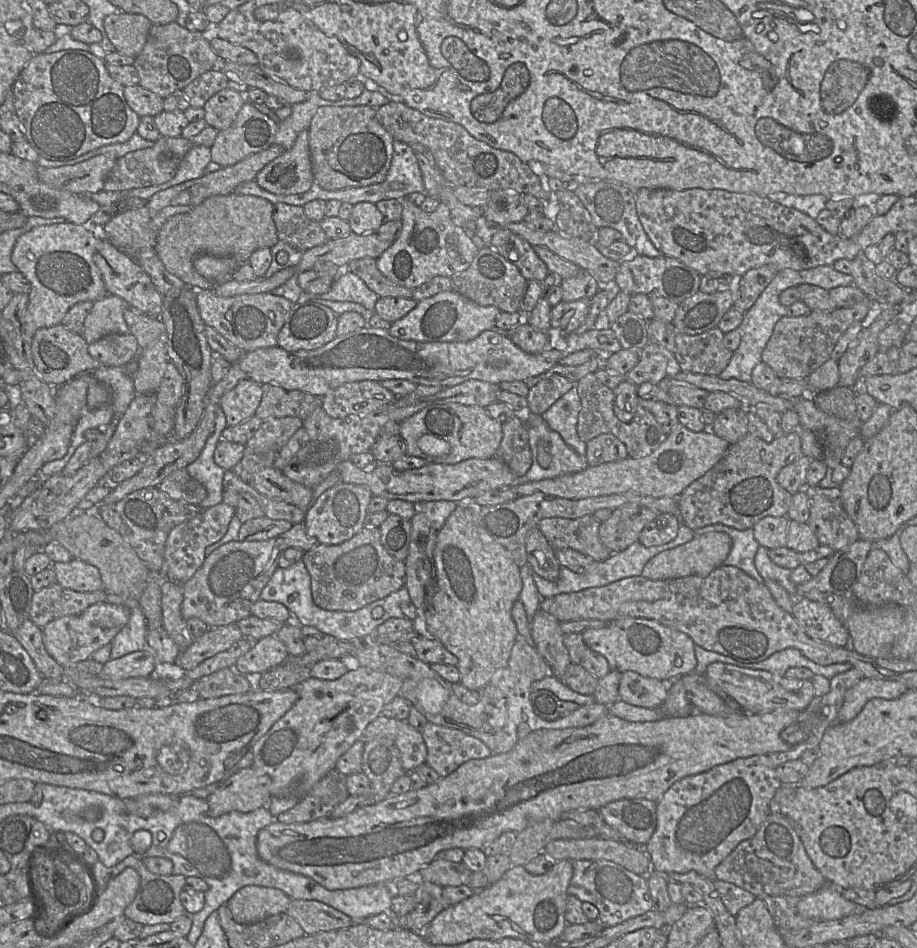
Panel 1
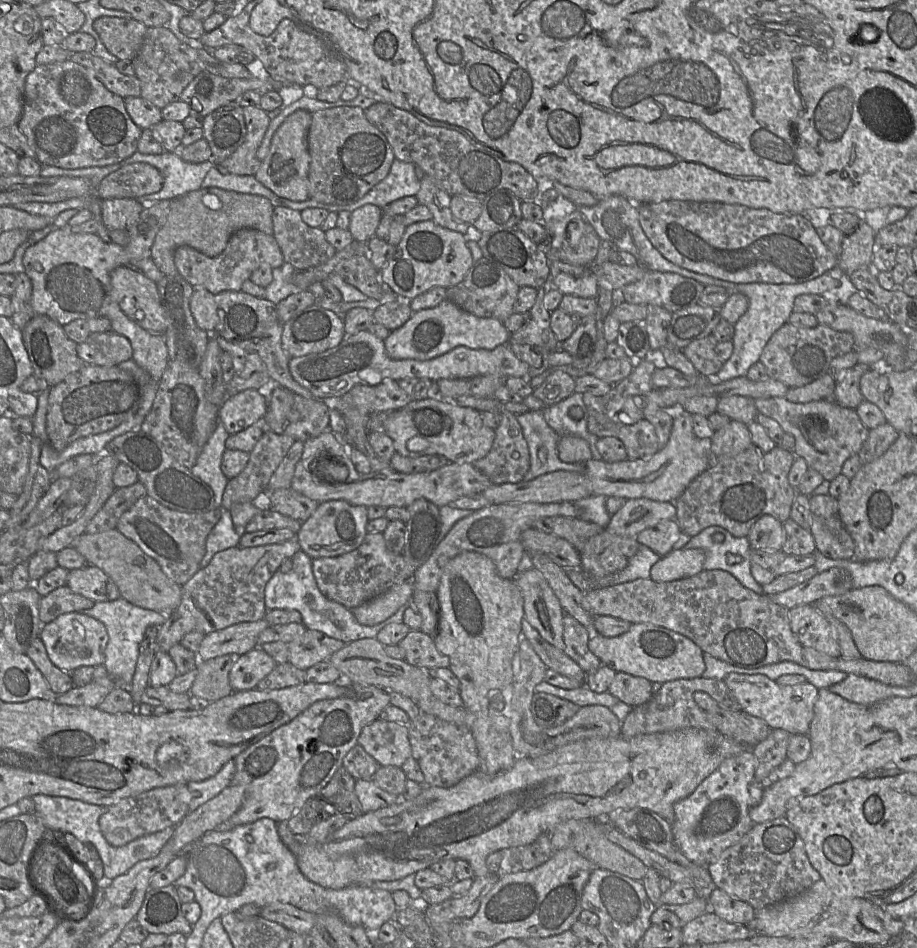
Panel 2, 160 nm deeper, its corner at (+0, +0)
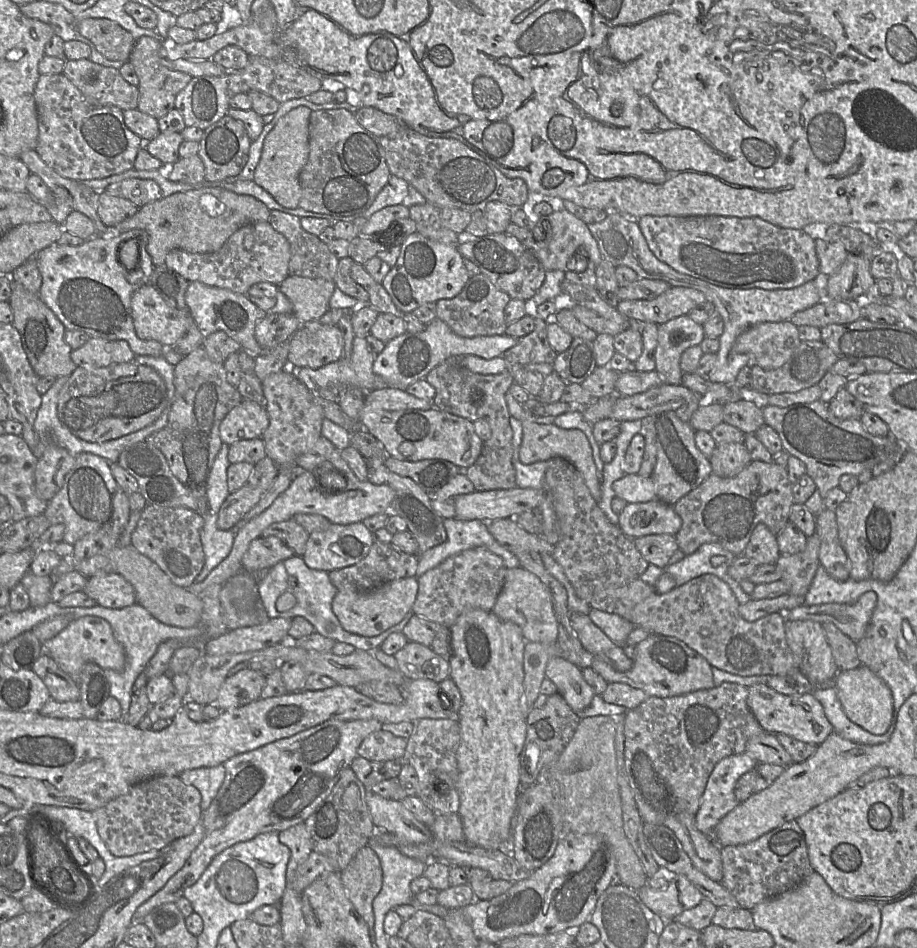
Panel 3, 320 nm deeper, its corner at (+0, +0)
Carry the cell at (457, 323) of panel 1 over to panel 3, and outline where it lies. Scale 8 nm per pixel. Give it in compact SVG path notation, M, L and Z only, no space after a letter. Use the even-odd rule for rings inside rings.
M435 318L419 333L405 332L385 343L373 363L373 372L380 376L388 387L406 390L412 383L424 379L437 365L450 357L475 355L484 359L502 356L517 343L517 338L503 335L461 337L455 334L442 320Z

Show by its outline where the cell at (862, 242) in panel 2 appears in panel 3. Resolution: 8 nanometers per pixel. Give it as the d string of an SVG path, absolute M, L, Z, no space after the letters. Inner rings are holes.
M849 253L841 267L829 276L828 298L856 300L866 294L877 282L870 265L870 259Z

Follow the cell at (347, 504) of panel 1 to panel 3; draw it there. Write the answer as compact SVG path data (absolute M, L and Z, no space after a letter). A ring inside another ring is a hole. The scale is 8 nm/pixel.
M363 522L348 525L331 523L326 529L309 534L302 558L311 569L330 572L360 562L367 556L373 543L373 533Z

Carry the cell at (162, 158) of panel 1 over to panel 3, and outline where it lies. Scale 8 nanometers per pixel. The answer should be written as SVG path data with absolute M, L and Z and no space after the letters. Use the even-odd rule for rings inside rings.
M128 178L110 184L105 191L130 200L138 208L162 198L161 188L152 179Z

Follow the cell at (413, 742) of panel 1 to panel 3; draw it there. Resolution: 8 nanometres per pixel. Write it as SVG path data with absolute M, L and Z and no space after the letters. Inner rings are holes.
M381 728L362 741L357 755L370 761L405 760L406 745L406 739Z

